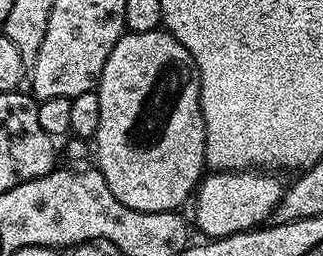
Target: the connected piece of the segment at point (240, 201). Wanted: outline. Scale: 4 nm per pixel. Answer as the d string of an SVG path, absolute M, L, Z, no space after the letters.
M254 168L249 170L217 170L208 173L200 181L194 195L195 222L199 230L208 239L228 238L231 234L242 234L249 230L262 227L272 217L274 208L282 197L285 189L284 183L279 183L274 173L260 172Z

